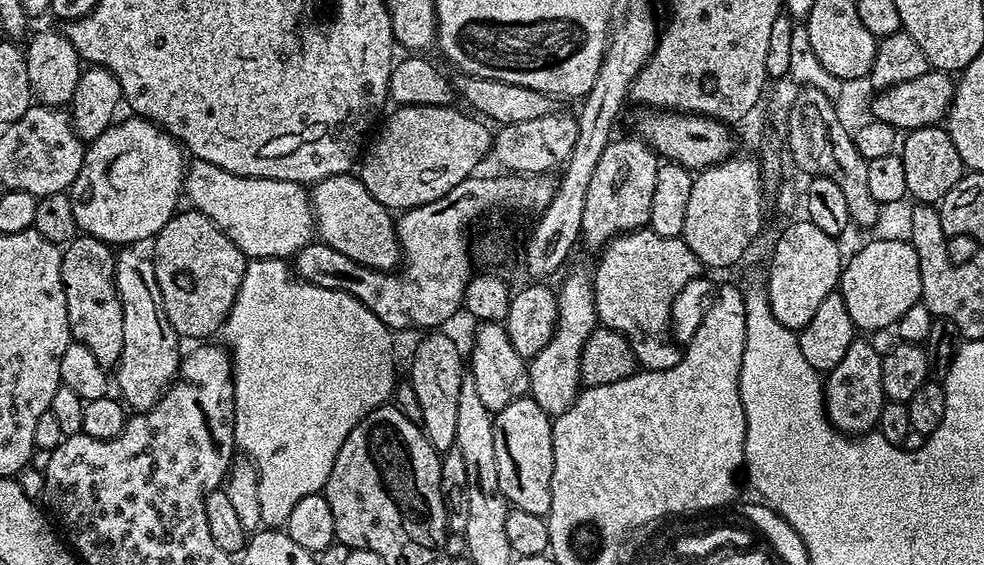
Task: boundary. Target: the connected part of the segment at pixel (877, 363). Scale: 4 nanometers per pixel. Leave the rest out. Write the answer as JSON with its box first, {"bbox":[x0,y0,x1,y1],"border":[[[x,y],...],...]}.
{"bbox":[823,339,886,438],"border":[[[853,339],[842,362],[838,362],[838,366],[834,366],[834,370],[830,370],[823,381],[824,411],[827,412],[828,419],[841,432],[853,438],[877,427],[886,401],[882,390],[882,352],[868,340],[871,339]]]}

